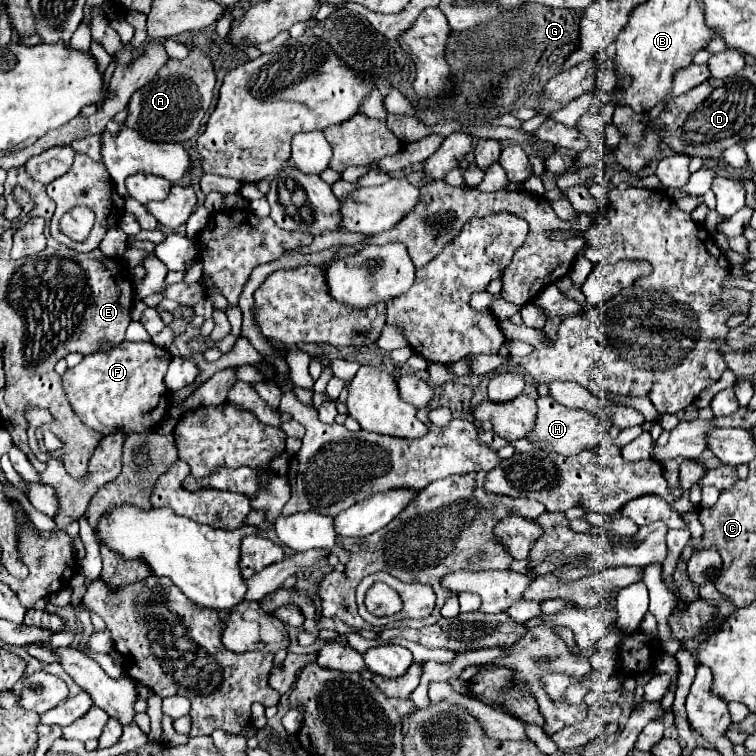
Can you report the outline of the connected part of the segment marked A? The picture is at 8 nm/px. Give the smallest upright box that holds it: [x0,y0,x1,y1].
[122,46,216,142]

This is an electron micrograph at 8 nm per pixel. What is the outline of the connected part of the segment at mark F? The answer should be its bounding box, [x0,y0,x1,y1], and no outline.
[62,342,170,434]

